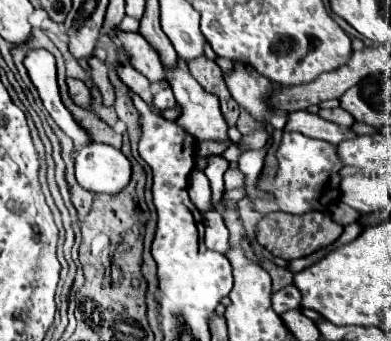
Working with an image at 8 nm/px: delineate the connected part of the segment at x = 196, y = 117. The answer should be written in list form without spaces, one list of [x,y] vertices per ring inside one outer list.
[[[179,61],[179,65],[175,69],[165,69],[167,73],[167,79],[171,83],[171,89],[175,93],[175,99],[179,103],[179,107],[183,109],[181,117],[175,119],[175,123],[181,123],[181,127],[185,127],[185,131],[189,131],[189,135],[197,135],[197,141],[217,141],[217,143],[225,143],[229,141],[229,135],[227,135],[227,121],[221,113],[221,107],[219,107],[219,99],[213,95],[213,93],[207,93],[189,73],[189,69],[185,67],[183,61]]]

